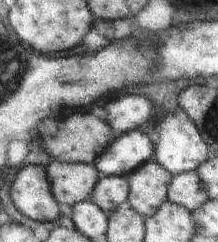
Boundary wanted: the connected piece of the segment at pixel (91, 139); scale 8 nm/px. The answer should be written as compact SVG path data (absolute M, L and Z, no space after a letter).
M85 112L69 116L55 138L41 138L40 147L45 148L52 160L92 164L114 140L106 120Z

